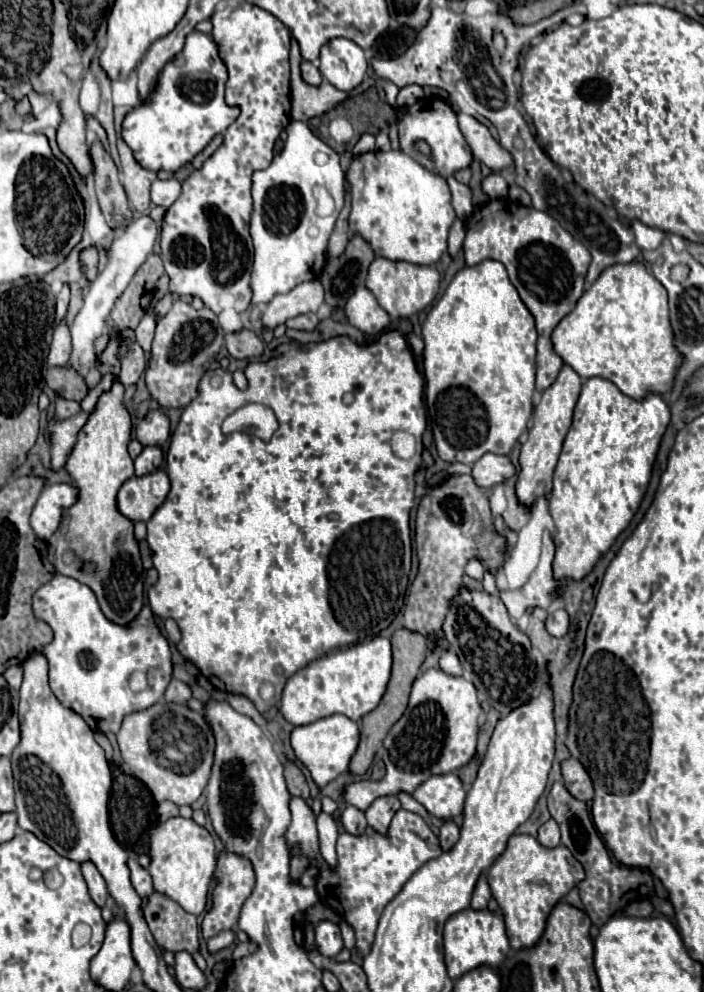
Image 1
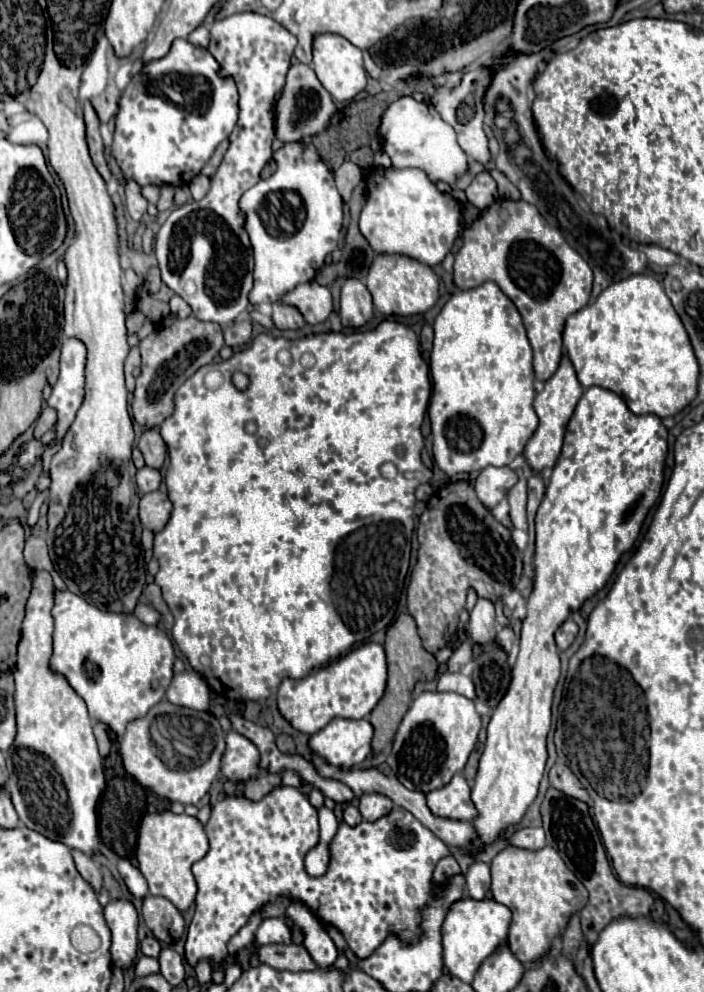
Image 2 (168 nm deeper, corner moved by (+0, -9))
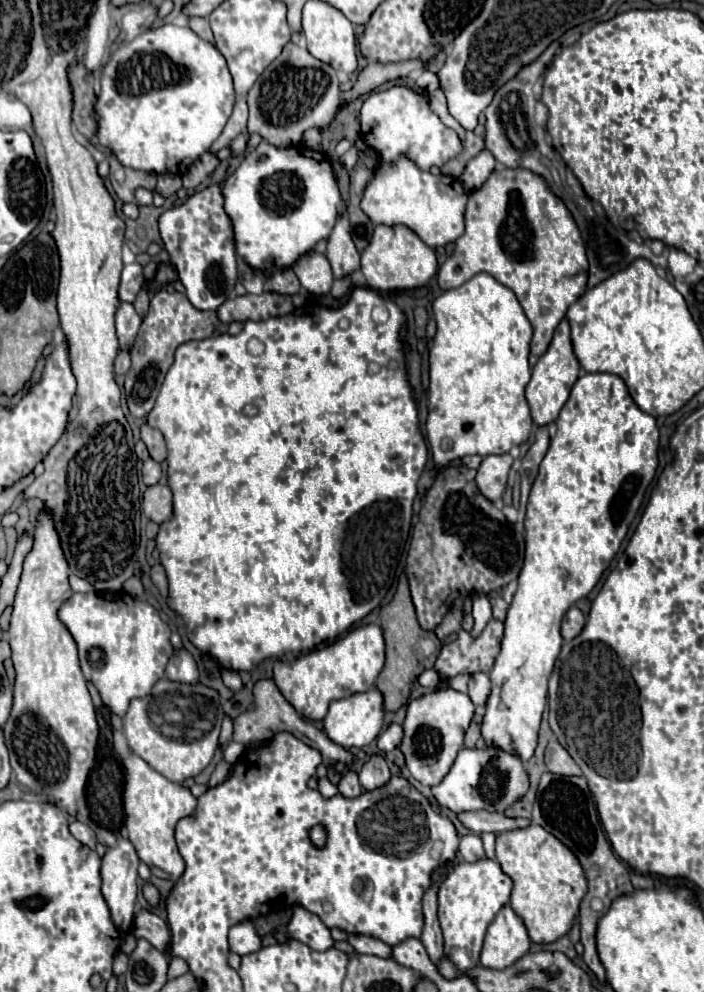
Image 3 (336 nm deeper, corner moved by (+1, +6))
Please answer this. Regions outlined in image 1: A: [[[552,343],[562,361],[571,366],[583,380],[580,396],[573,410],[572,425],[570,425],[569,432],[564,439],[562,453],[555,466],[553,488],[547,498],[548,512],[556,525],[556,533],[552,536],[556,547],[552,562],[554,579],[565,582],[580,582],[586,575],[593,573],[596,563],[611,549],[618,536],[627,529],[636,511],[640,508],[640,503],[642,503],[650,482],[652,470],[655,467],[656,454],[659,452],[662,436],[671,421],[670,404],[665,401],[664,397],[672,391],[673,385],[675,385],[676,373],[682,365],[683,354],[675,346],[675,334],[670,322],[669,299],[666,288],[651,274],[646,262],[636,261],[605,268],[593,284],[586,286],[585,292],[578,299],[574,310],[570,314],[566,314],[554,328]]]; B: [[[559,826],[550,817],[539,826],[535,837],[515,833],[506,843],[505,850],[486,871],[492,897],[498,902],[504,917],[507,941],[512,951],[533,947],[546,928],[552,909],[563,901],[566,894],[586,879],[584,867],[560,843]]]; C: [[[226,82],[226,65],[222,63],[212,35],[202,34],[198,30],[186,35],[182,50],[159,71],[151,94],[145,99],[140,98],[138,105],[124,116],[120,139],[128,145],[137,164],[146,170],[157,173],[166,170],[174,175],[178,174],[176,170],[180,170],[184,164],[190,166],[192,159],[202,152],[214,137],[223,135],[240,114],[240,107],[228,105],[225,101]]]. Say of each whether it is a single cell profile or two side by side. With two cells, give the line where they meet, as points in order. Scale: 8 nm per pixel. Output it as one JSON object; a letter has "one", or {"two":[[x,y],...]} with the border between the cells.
{"A":{"two":[[583,381],[593,376],[605,377],[634,399],[641,399],[649,392],[664,396]]},"B":{"two":[[535,836],[544,846],[553,847],[558,844],[560,845]]},"C":"one"}

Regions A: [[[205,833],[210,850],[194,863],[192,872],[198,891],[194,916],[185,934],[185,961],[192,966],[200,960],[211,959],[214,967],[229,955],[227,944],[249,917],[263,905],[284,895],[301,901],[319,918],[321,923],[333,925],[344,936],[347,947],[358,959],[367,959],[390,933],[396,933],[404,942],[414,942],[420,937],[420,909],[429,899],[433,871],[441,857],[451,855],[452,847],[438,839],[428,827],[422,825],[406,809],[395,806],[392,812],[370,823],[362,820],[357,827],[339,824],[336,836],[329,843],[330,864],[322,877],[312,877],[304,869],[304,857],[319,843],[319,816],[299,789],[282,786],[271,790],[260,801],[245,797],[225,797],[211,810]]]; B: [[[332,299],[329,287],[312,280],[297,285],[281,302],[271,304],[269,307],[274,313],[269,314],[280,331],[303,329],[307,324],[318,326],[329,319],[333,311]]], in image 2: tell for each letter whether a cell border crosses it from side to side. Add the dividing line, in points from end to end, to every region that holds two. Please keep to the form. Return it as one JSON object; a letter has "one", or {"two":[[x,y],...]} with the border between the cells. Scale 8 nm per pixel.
{"A":"one","B":{"two":[[281,301],[283,304],[293,306],[307,323]]}}

